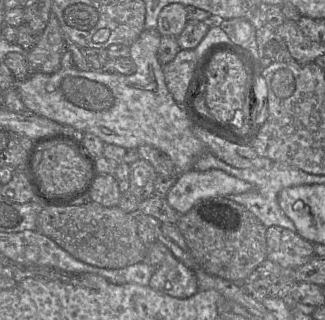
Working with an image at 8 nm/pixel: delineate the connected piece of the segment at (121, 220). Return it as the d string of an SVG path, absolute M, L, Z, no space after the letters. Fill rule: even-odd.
M94 201L83 205L44 207L38 215L36 231L54 240L81 262L100 268L118 269L143 262L146 258L147 246L138 235L139 217L124 212L118 206L105 207Z

